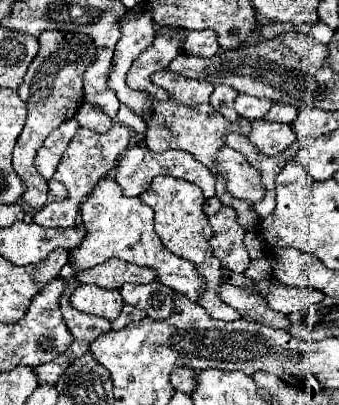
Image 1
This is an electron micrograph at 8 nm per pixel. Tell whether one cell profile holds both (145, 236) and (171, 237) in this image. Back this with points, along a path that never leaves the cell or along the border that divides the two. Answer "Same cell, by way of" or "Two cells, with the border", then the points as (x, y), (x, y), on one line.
Two cells, with the border (139, 197), (154, 212), (154, 229), (156, 235), (160, 238), (160, 243), (163, 243), (163, 246), (173, 252), (173, 254), (195, 264), (205, 281)

